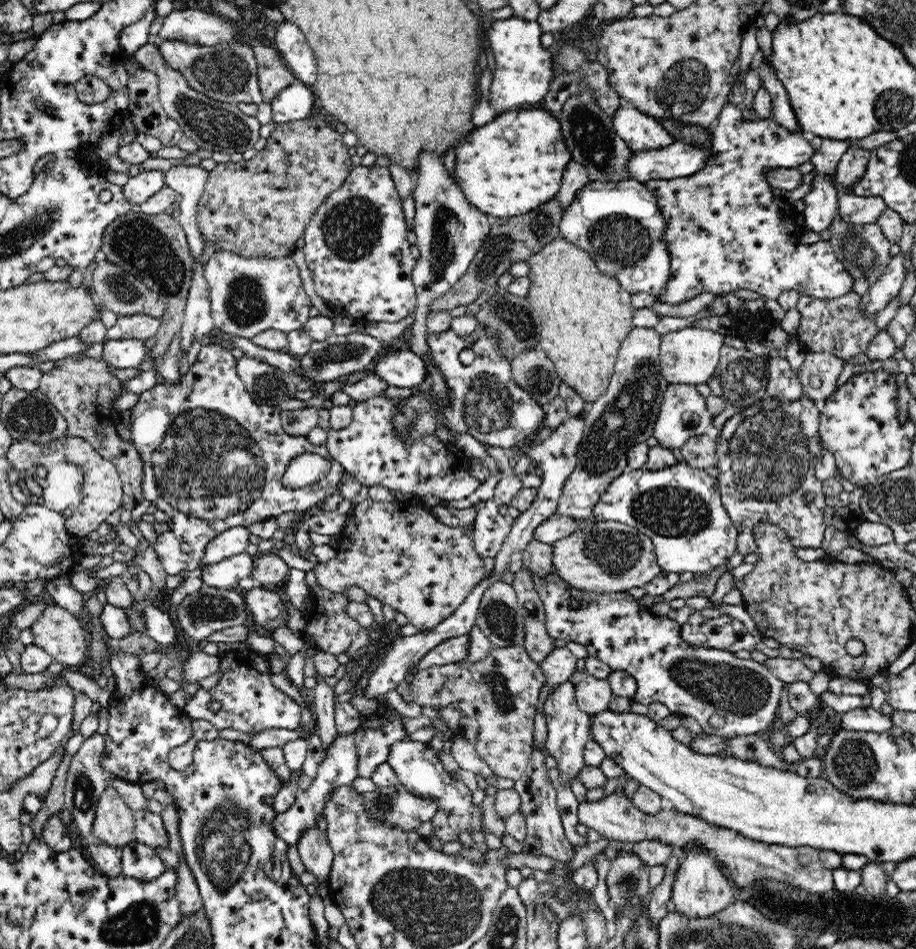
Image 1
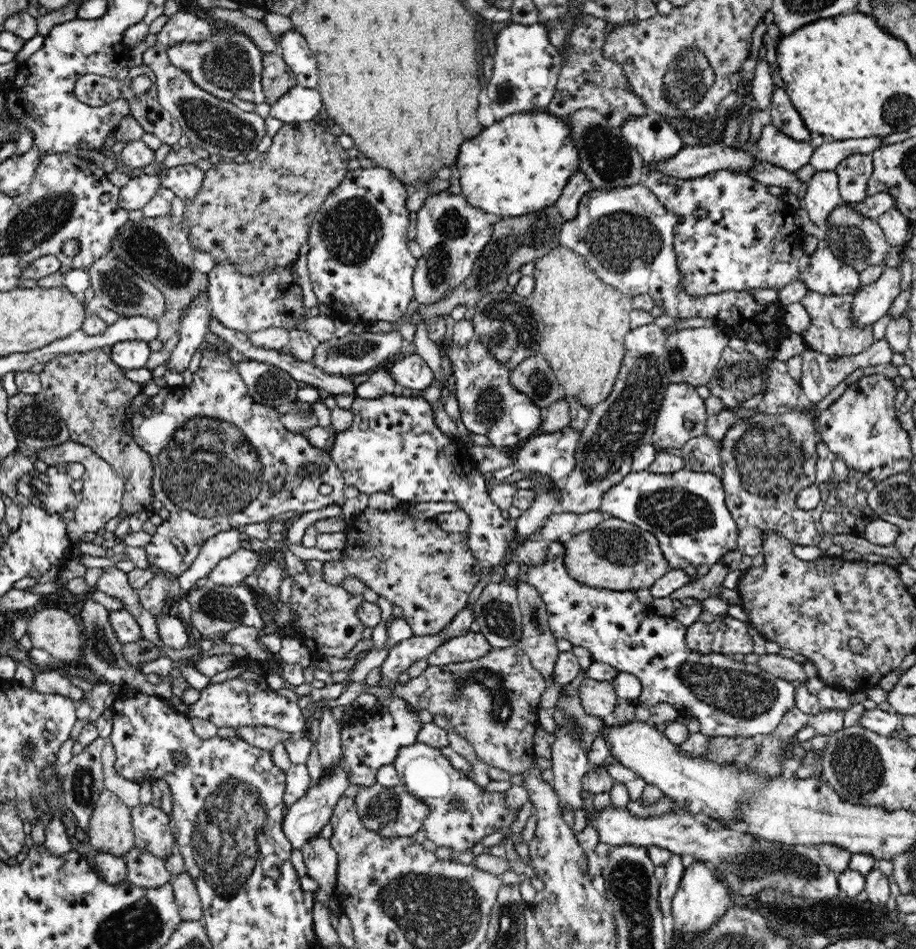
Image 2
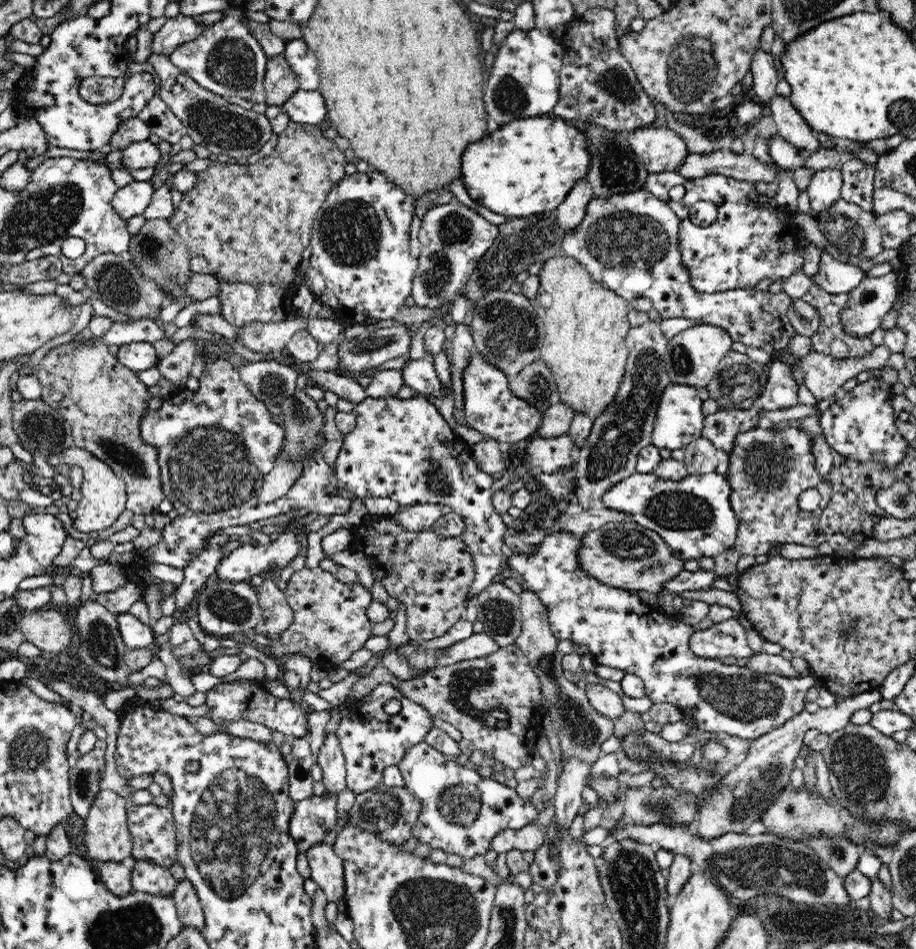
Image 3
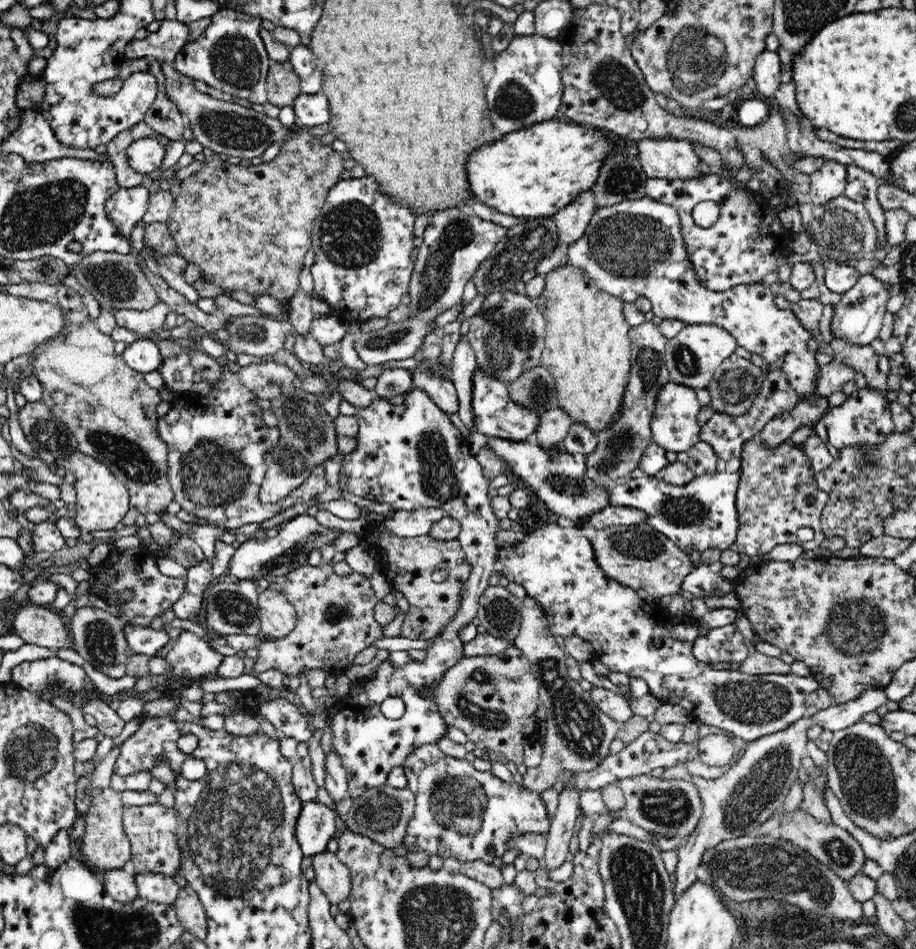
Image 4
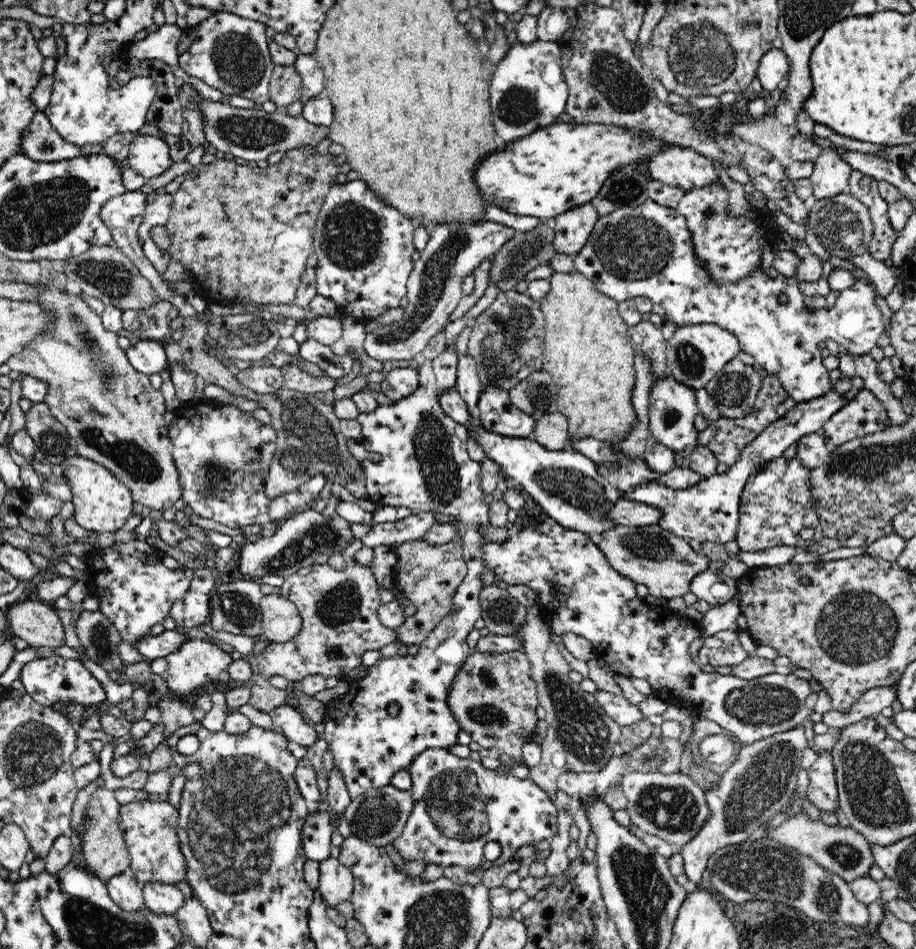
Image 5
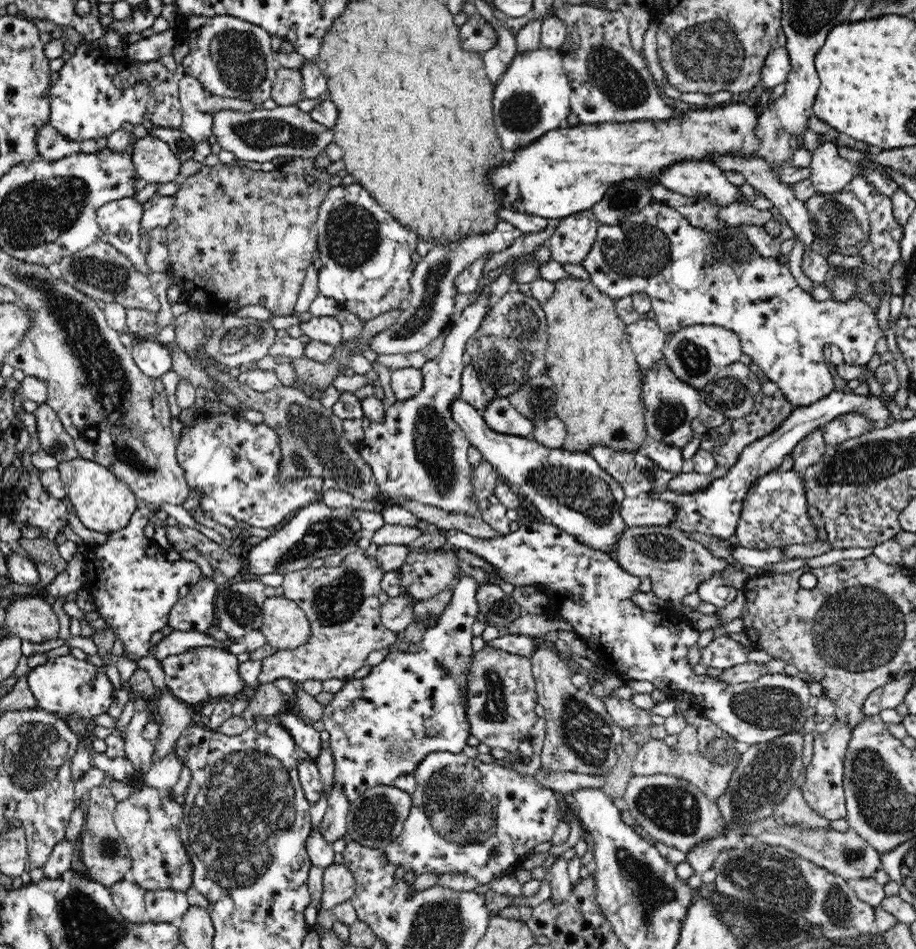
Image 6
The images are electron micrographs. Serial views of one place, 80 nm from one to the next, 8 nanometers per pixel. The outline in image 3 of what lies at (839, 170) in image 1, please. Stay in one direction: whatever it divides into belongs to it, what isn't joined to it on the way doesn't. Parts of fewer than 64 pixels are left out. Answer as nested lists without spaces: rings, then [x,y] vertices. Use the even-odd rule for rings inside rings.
[[[851,157],[850,159],[847,159],[845,161],[845,163],[839,169],[841,170],[842,178],[843,178],[841,198],[848,203],[853,203],[853,204],[856,204],[857,206],[860,206],[863,210],[866,210],[867,212],[870,212],[871,214],[873,214],[873,216],[875,216],[875,218],[876,218],[877,216],[874,215],[874,213],[872,213],[872,210],[874,210],[874,191],[875,191],[875,188],[873,187],[873,184],[874,184],[874,177],[875,177],[875,166],[870,165],[868,163],[864,163],[864,161],[858,159],[858,157]]]

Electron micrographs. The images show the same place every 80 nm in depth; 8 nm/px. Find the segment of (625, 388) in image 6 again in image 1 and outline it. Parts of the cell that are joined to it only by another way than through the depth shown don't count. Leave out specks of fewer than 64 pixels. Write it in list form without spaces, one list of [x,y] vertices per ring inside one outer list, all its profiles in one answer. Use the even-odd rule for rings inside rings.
[[[562,236],[546,243],[526,261],[530,267],[528,277],[531,282],[526,297],[543,323],[538,348],[552,360],[558,378],[591,404],[608,388],[618,351],[624,338],[634,328],[632,314],[635,308],[631,305],[631,294],[622,289],[616,277],[602,273],[592,255]]]

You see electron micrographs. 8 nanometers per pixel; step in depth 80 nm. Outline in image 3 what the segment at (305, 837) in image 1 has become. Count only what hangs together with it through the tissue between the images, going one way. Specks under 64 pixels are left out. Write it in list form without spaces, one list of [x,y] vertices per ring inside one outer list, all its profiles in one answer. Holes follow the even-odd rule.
[[[320,843],[310,847],[305,853],[311,870],[311,879],[324,891],[330,902],[342,900],[345,893],[344,867],[333,846]]]

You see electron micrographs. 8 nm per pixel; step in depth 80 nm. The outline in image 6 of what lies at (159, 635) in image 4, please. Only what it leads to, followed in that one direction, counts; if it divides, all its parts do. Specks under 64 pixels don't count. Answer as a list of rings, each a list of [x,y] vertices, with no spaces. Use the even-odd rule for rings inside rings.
[[[174,630],[172,633],[164,635],[162,640],[149,648],[149,654],[155,659],[161,661],[173,654],[185,653],[190,648],[199,646],[210,646],[218,648],[226,648],[234,643],[233,640],[216,640],[207,633],[195,631],[183,632],[182,630]]]

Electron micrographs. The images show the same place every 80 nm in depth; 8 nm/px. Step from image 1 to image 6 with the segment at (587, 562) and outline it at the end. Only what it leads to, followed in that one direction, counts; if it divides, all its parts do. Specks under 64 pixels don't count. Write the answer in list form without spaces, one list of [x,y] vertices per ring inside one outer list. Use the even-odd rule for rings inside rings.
[[[635,526],[626,527],[614,546],[616,562],[627,574],[648,578],[652,583],[652,593],[668,602],[680,603],[688,594],[696,593],[698,584],[720,576],[729,566],[724,559],[713,556],[708,548],[689,538],[675,526]]]

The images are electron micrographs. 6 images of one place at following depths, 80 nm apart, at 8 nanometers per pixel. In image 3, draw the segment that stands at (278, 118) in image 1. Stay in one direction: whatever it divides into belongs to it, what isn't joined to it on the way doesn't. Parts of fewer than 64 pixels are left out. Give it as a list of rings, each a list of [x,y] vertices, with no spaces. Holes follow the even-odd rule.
[[[296,90],[286,104],[269,105],[265,113],[269,119],[276,118],[280,114],[286,114],[291,122],[320,126],[327,120],[326,102],[319,90]]]

